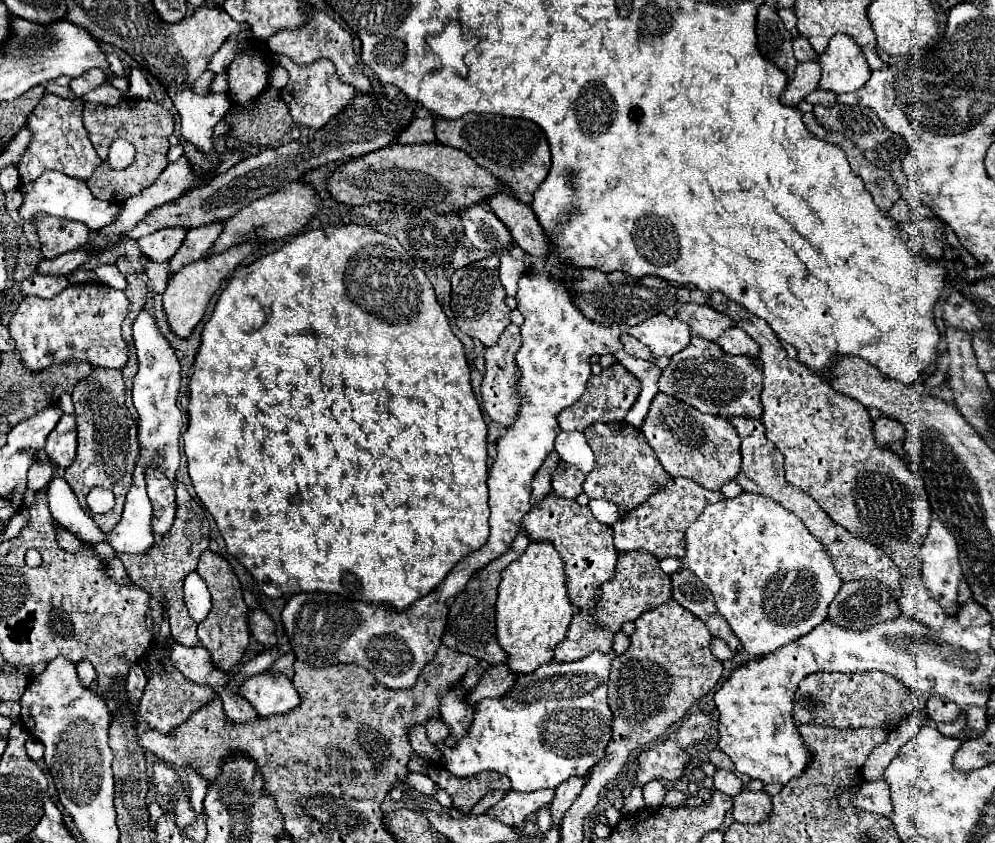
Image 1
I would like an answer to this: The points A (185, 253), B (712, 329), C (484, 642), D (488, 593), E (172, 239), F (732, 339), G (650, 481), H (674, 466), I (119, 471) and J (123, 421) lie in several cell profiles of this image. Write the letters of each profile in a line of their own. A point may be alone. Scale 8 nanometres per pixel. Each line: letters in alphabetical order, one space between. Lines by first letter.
A
B
C D
E
F
G
H
I J

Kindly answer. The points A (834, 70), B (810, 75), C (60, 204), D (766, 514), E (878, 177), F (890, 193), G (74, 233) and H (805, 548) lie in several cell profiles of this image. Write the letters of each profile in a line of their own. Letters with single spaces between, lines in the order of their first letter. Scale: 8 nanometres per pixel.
A
B
C
D H
E F
G

